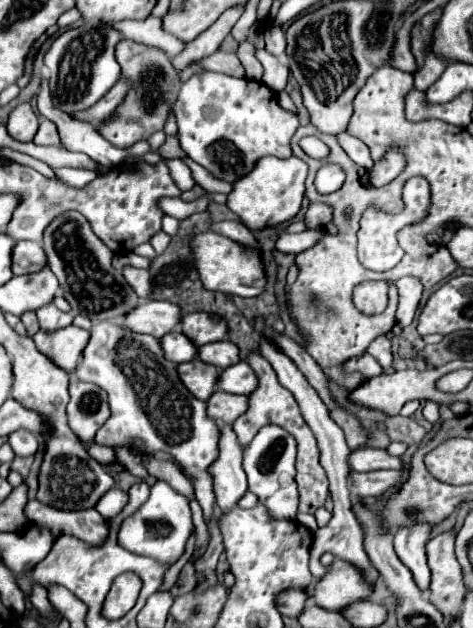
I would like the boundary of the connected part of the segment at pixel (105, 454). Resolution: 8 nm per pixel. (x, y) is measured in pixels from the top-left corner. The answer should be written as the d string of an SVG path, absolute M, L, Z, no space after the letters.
M92 443L90 447L88 447L88 453L96 459L96 461L100 461L100 463L104 463L104 465L108 465L108 463L116 463L116 455L114 455L114 449L108 449L108 447L100 447L100 445L96 445L96 443Z

